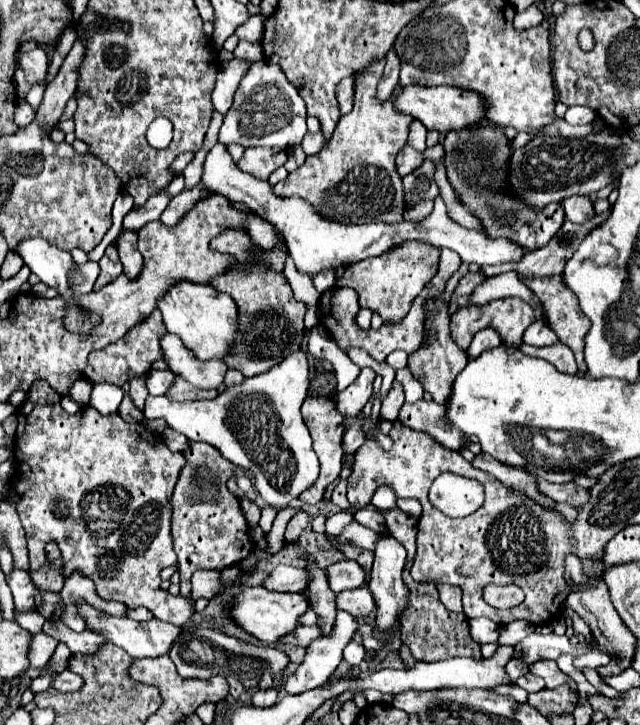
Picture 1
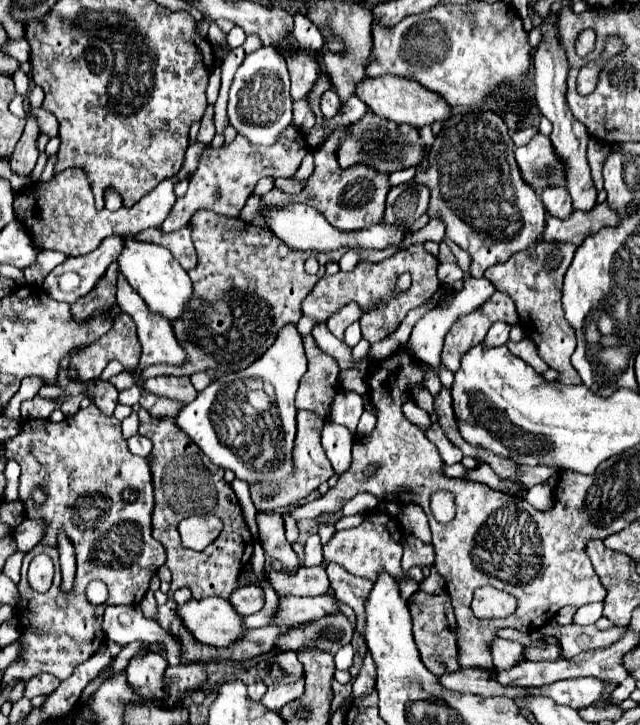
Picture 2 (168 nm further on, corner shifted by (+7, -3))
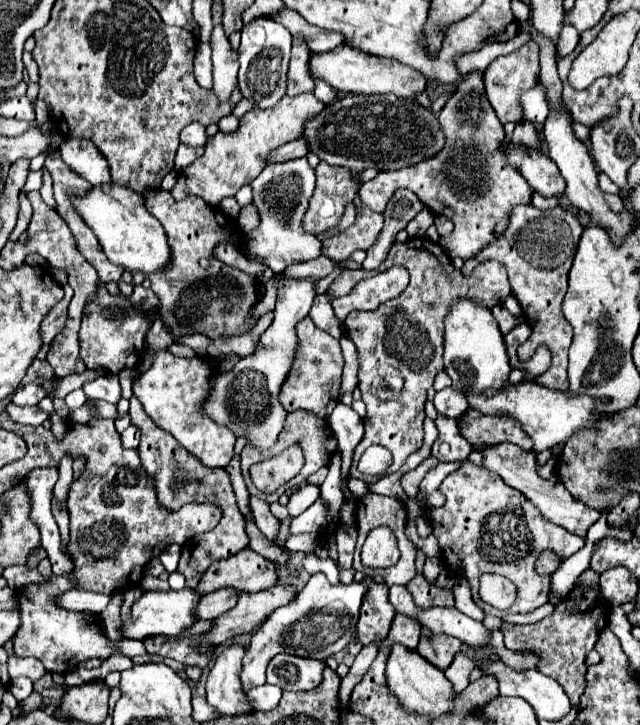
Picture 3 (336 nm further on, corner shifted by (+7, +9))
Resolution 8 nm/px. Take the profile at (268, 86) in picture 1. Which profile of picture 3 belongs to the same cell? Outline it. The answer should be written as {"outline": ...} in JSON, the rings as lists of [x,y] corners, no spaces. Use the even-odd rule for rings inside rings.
{"outline":[[[254,18],[242,28],[242,44],[238,48],[240,72],[238,86],[244,98],[250,98],[258,104],[258,108],[272,108],[286,94],[286,72],[290,60],[292,34],[286,26],[278,24],[272,18]]]}

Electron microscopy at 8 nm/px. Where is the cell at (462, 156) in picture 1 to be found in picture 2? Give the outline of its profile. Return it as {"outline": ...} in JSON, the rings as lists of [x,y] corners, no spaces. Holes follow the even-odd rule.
{"outline":[[[454,108],[454,110],[452,110],[452,116],[442,124],[440,134],[436,136],[436,142],[434,142],[434,146],[432,146],[432,150],[430,150],[428,162],[430,162],[430,168],[428,168],[426,172],[418,170],[418,174],[414,176],[412,182],[424,184],[424,186],[430,188],[430,208],[428,208],[428,214],[430,214],[430,218],[432,218],[432,216],[440,216],[440,218],[444,220],[444,224],[446,224],[446,238],[454,240],[460,248],[464,248],[464,250],[470,254],[470,258],[472,258],[472,266],[470,266],[472,278],[480,278],[488,266],[494,266],[494,264],[498,264],[498,262],[510,260],[510,256],[512,256],[514,252],[526,250],[526,248],[530,248],[538,238],[542,238],[542,232],[544,232],[544,228],[546,228],[546,214],[548,214],[548,212],[546,212],[546,208],[544,208],[544,204],[542,204],[542,198],[522,180],[520,170],[518,170],[518,164],[516,164],[516,160],[514,160],[514,142],[512,142],[512,138],[510,138],[510,130],[506,128],[506,124],[504,124],[504,120],[502,120],[500,116],[496,116],[496,114],[490,112],[490,110],[464,110],[464,108]]]}

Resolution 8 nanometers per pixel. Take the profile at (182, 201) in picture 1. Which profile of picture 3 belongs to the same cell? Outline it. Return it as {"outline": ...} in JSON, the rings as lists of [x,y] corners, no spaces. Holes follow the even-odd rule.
{"outline":[[[304,92],[296,96],[284,96],[274,108],[250,110],[240,120],[238,132],[234,134],[218,132],[206,142],[206,152],[178,174],[178,180],[170,190],[170,194],[174,196],[174,200],[182,200],[186,196],[202,196],[206,204],[218,206],[222,198],[234,196],[244,184],[250,184],[250,180],[254,180],[254,176],[262,172],[262,168],[266,166],[264,160],[270,150],[300,138],[304,122],[322,112],[322,108],[324,104],[318,102],[312,92]]]}

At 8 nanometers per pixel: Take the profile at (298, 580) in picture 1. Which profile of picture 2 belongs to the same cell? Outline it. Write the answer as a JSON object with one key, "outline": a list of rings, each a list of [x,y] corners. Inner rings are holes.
{"outline":[[[248,584],[242,588],[236,588],[230,596],[232,606],[242,614],[242,616],[250,616],[258,610],[262,610],[264,606],[264,590],[256,584]]]}

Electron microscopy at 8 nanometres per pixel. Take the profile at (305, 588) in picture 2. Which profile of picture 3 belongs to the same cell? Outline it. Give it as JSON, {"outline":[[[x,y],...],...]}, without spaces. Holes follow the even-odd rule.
{"outline":[[[250,548],[238,554],[214,562],[200,578],[194,592],[200,596],[216,592],[220,588],[234,588],[236,592],[260,592],[272,588],[278,582],[276,566]]]}

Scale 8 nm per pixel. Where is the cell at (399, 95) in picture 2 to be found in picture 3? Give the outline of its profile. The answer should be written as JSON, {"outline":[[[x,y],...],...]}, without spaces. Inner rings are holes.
{"outline":[[[342,44],[324,54],[312,54],[308,70],[314,80],[324,80],[332,88],[350,94],[396,94],[400,98],[414,98],[418,92],[426,90],[426,78],[418,70],[392,58],[358,52],[358,48],[350,48],[348,44]]]}

